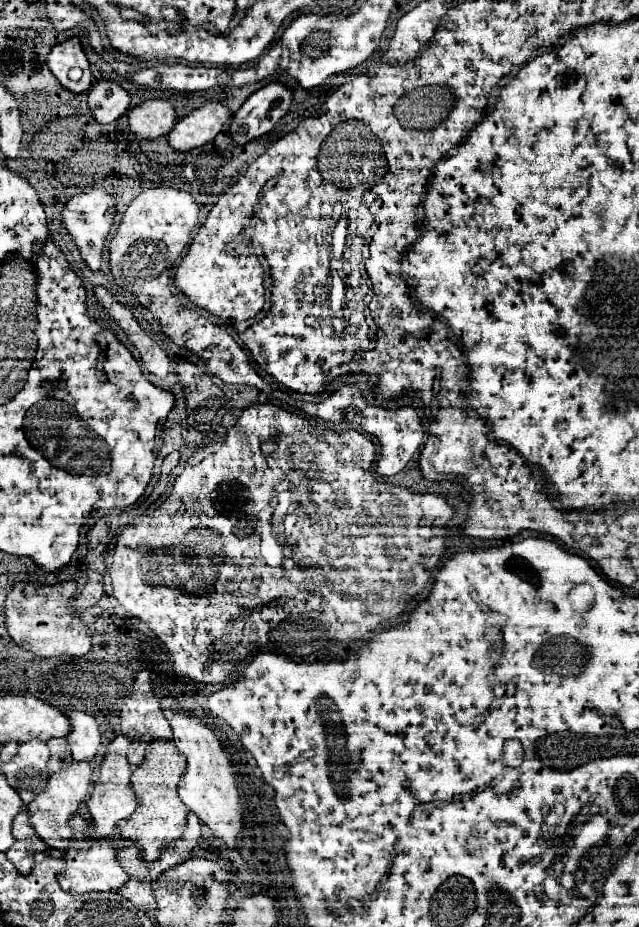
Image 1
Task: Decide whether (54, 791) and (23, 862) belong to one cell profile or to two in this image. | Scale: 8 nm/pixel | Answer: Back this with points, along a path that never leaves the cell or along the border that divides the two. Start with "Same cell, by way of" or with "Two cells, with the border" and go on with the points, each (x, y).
Two cells, with the border (24, 809), (25, 812), (29, 814), (29, 826), (33, 827), (33, 830), (36, 832), (37, 838), (44, 840), (44, 843), (48, 845), (50, 852)

